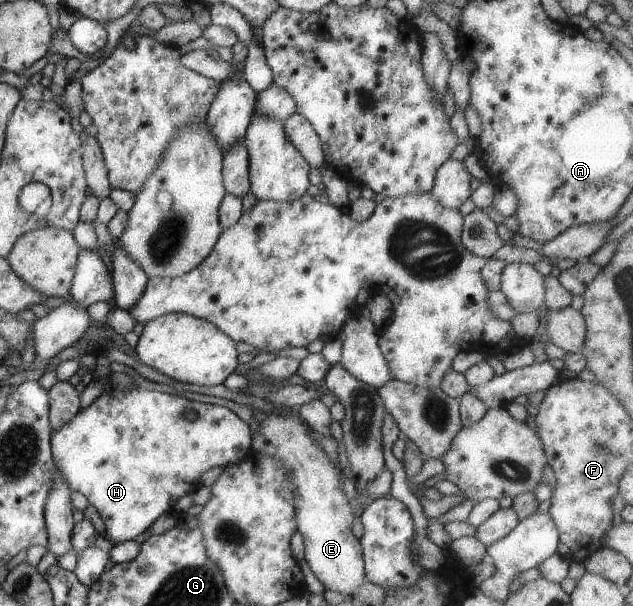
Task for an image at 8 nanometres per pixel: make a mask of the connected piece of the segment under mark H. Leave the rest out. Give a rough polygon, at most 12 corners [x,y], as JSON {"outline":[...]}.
{"outline":[[106,389],[49,441],[110,544],[251,452],[249,424]]}

